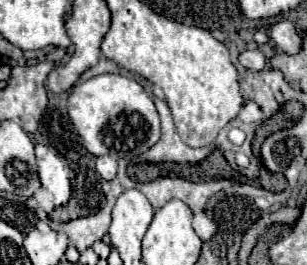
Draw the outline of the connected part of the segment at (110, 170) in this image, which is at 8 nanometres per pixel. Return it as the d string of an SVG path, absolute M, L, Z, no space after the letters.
M98 156L96 158L96 172L104 178L104 180L112 180L116 176L118 170L118 160L110 158L110 156Z

